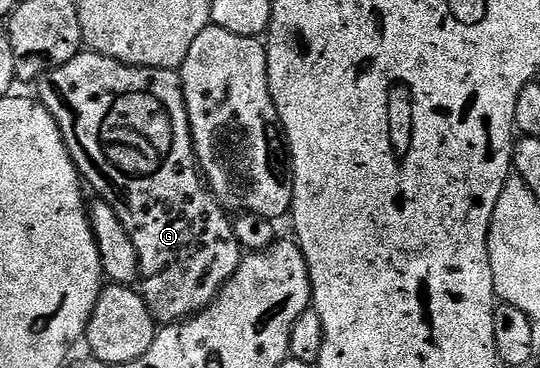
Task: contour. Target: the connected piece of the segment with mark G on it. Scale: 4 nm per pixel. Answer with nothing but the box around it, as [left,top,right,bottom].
[38,49,242,325]

